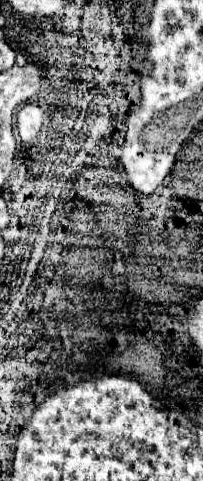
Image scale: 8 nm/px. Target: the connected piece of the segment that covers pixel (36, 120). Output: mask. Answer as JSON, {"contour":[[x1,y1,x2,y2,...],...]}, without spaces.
{"contour":[[36,103,24,105,18,111,18,117,16,117,16,125,18,125,18,133,20,133,22,141,28,143,28,141,36,139,38,133,40,133,40,129,42,129,42,123,44,123,42,109]]}

